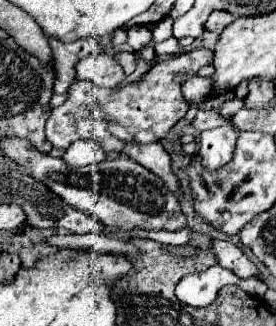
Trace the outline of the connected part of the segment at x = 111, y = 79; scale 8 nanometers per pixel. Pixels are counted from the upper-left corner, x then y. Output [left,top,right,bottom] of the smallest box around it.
[76,54,124,88]

